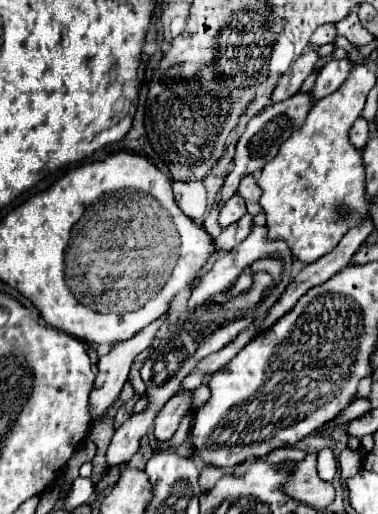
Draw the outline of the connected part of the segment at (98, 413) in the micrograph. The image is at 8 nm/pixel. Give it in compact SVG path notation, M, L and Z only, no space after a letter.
M158 318L144 330L140 330L134 338L118 342L106 356L98 360L98 376L94 388L90 392L90 416L92 422L106 416L110 406L118 400L124 382L128 380L134 358L150 348L156 332L164 324L164 318Z

